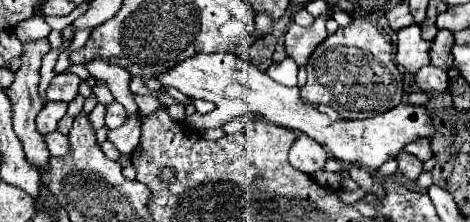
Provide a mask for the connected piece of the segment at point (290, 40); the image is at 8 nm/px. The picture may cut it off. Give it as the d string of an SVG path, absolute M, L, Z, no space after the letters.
M317 18L313 26L309 28L303 28L303 26L297 26L297 24L291 24L289 26L289 34L285 34L285 52L287 56L291 56L297 66L305 66L311 52L317 48L317 44L321 44L325 38L327 38L327 32L325 32L325 22L327 18Z

